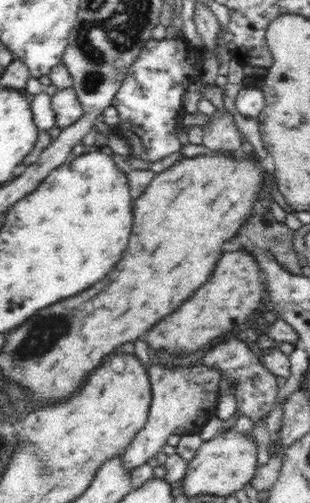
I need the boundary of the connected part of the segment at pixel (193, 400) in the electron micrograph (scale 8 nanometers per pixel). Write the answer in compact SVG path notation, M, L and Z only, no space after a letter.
M164 365L149 367L148 381L151 382L152 398L145 427L129 443L122 453L122 466L126 471L145 465L151 457L167 445L171 435L197 432L216 413L219 394L223 391L222 373L209 370L205 365L169 369Z

